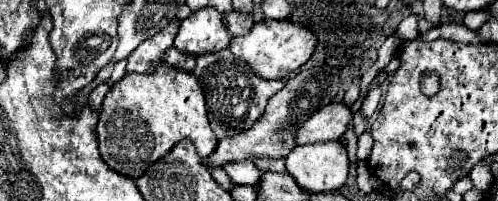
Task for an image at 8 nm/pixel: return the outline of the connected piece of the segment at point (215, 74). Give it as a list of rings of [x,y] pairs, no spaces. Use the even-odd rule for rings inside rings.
[[[229,48],[217,54],[197,56],[197,66],[193,74],[197,76],[199,86],[203,88],[209,122],[219,140],[225,136],[239,134],[241,130],[247,130],[249,126],[253,126],[253,122],[257,122],[257,118],[261,118],[261,114],[265,112],[267,100],[275,92],[279,92],[283,86],[283,80],[259,78],[245,62],[239,62],[239,58],[235,58]]]

